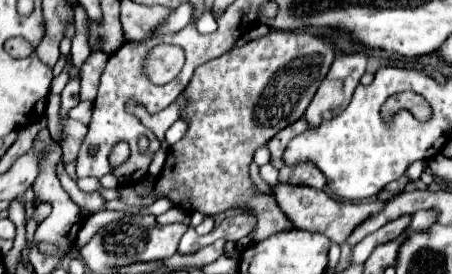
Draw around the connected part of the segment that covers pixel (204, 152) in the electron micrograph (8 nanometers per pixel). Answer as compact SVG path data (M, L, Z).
M272 28L266 36L250 40L244 46L232 48L228 54L224 54L222 58L216 58L214 62L202 64L194 72L194 78L190 80L190 84L186 88L190 102L188 102L186 110L182 112L182 116L186 116L190 120L190 128L182 136L182 140L178 140L174 146L170 146L162 174L156 180L156 188L144 200L138 200L134 196L132 186L118 188L122 202L130 204L130 206L150 204L152 196L156 192L160 192L162 196L170 198L176 206L180 206L188 212L198 210L204 214L220 214L220 212L226 212L232 208L240 208L242 212L256 218L256 226L244 240L236 242L238 248L252 248L272 234L294 230L294 224L278 208L276 198L258 192L256 186L252 184L250 162L252 162L256 148L266 146L270 142L270 138L274 138L274 134L278 134L282 128L286 128L288 124L292 124L304 116L312 96L318 90L320 80L328 72L332 60L334 60L334 44L326 36L316 36L312 32L284 32L284 30Z

